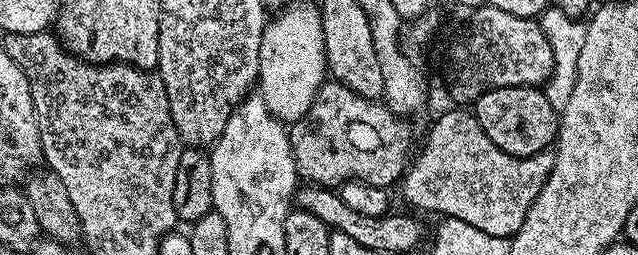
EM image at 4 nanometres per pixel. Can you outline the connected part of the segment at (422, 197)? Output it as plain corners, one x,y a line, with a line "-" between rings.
454,108
458,110
446,110
430,126
426,134
426,147
418,159
407,165
405,174
400,179
402,186
402,198
415,211
435,210
438,216
456,217
472,224
480,231
491,236
513,238
514,233
524,224
524,216
528,208
532,208
532,200
540,192
540,188
546,183
546,178
552,172
554,156
550,150
542,150
527,158
517,158
492,144
488,136
484,136
484,128
474,119
473,113
466,108

